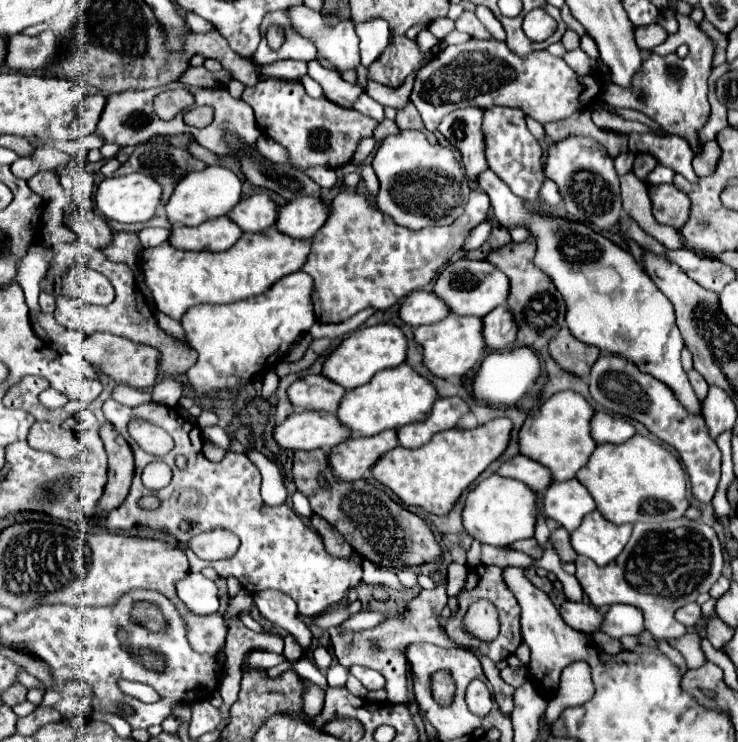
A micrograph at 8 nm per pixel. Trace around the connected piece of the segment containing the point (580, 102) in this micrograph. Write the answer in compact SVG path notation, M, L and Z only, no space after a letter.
M470 38L458 46L448 46L438 52L414 80L410 102L418 108L426 130L434 132L440 120L460 108L478 106L490 108L492 104L508 104L524 108L528 116L540 124L566 120L574 110L588 106L594 94L582 84L580 76L562 60L546 50L532 52L528 58L512 54L504 42Z

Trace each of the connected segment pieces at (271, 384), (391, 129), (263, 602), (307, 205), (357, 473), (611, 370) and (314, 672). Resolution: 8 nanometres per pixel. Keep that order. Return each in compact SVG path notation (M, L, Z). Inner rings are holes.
M268 370L266 374L264 374L264 378L262 378L262 384L264 384L264 388L262 388L262 398L268 398L274 390L276 390L276 386L278 386L278 374L274 372L274 370Z
M382 120L382 122L376 126L376 130L374 130L374 138L380 142L380 140L384 140L386 136L398 134L398 132L400 132L400 130L398 130L396 122L392 122L392 120Z
M264 590L254 594L254 602L260 614L266 620L272 620L274 624L286 628L296 638L296 642L304 652L310 648L312 632L304 622L298 620L296 602L290 596L284 596L282 592L276 592L276 590Z
M296 198L278 208L278 218L274 226L278 228L278 232L292 236L294 240L308 240L322 228L328 212L330 204L318 198Z
M384 430L370 438L348 438L328 452L328 466L338 480L366 478L372 464L386 452L398 446L396 432Z
M610 354L610 356L600 356L592 366L590 394L594 402L602 404L606 410L642 422L654 436L670 444L680 454L686 466L692 484L692 496L702 504L712 502L720 482L720 450L716 442L710 440L704 418L684 412L684 408L680 406L676 396L666 388L666 384L658 382L648 374L642 374L634 362Z
M305 656L299 658L294 662L294 672L301 677L306 677L315 684L318 684L325 692L328 685L326 677L318 670L316 665L310 661L311 660Z

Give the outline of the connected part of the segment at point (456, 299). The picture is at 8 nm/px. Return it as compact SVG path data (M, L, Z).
M460 258L456 262L450 262L442 274L436 278L432 292L444 300L444 304L450 308L452 314L458 316L486 316L496 306L504 304L508 298L508 278L496 270L492 264L484 260L468 260Z

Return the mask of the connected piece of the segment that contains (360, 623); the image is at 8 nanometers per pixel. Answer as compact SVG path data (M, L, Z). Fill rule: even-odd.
M358 612L354 614L350 620L346 620L342 624L344 630L362 630L362 628L372 628L380 622L384 622L386 616L384 614L376 614L376 612Z

